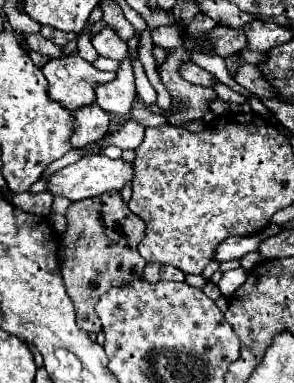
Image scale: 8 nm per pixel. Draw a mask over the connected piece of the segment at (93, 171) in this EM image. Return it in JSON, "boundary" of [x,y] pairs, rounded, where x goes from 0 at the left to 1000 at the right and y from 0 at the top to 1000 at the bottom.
{"boundary":[[[333,399],[333,405],[279,410],[272,420],[204,441],[197,452],[184,452],[163,467],[163,499],[177,509],[204,509],[204,514],[224,514],[238,525],[279,525],[299,514],[347,509],[361,499],[415,499],[429,483],[449,483],[449,473],[456,473],[456,436],[435,420],[367,415],[361,405]]]}

